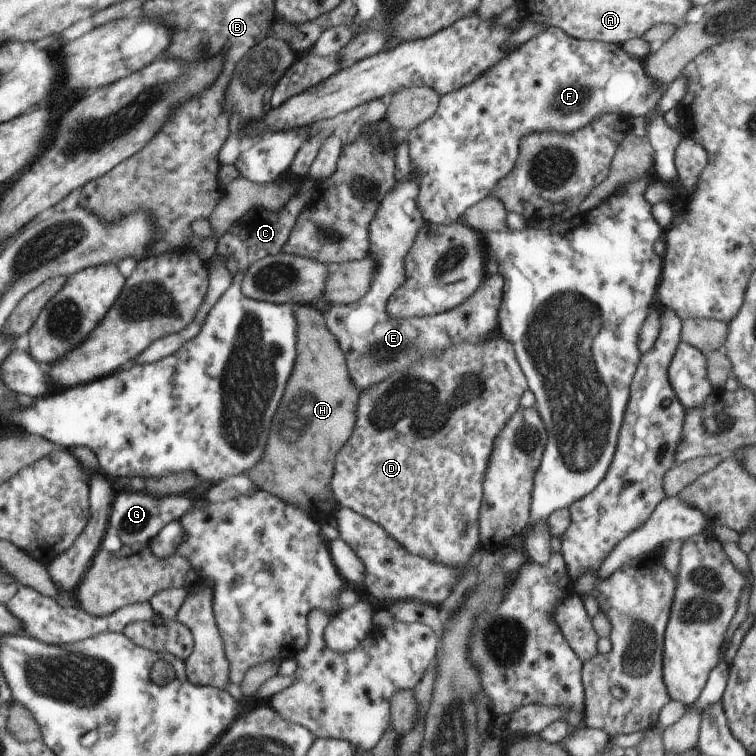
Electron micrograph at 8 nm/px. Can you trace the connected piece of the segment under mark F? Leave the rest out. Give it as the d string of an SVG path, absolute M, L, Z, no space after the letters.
M548 26L545 30L541 30L535 38L523 42L523 44L513 47L513 50L505 56L501 62L497 62L495 66L491 66L489 70L485 70L483 74L479 74L479 78L465 84L460 89L453 93L448 93L440 97L436 112L425 122L421 122L419 126L415 126L411 131L407 132L408 140L408 159L410 164L411 174L415 174L415 184L417 184L417 210L421 214L423 221L426 224L435 224L439 226L449 225L458 220L463 219L465 210L481 201L485 196L493 190L494 186L507 176L513 166L516 165L517 157L520 154L521 138L525 138L527 134L539 132L557 132L557 134L571 134L575 130L581 130L583 126L591 124L601 114L629 114L633 116L651 116L653 108L657 106L663 90L666 86L655 84L648 74L645 74L643 62L640 59L633 58L626 51L623 50L622 45L602 43L601 41L588 41L575 39L557 27Z

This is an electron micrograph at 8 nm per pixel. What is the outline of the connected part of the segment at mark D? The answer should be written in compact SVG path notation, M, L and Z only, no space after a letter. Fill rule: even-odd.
M487 338L484 342L459 342L449 346L447 350L443 350L437 356L427 356L413 364L409 370L411 372L403 372L403 374L391 374L389 378L369 386L369 390L359 392L359 400L357 400L357 408L355 408L355 426L353 432L347 442L341 446L341 450L337 450L335 462L333 462L333 474L331 474L331 500L338 507L349 508L364 518L371 519L378 526L385 530L389 537L392 537L399 546L403 546L403 550L415 554L415 556L425 556L433 562L439 562L443 566L453 566L455 570L463 570L465 574L461 574L461 578L457 578L457 584L453 586L451 594L448 598L439 604L438 615L440 619L449 618L449 612L453 612L457 606L463 604L463 596L471 594L475 582L479 579L479 572L469 564L471 556L475 554L479 546L477 540L477 514L479 514L479 506L481 506L482 496L482 476L485 473L489 454L493 450L493 438L497 436L497 432L503 428L503 424L507 424L512 414L520 408L519 398L521 394L528 389L528 382L524 372L520 368L519 360L515 355L515 348L512 343L501 338Z

